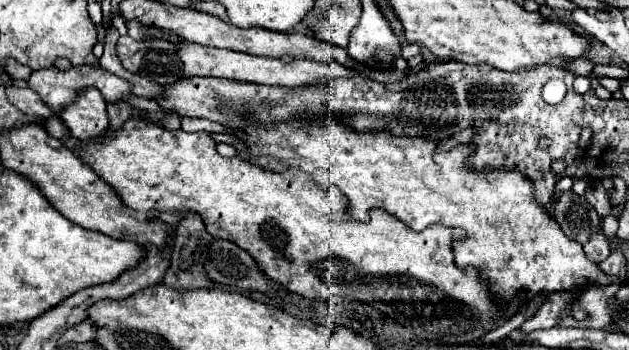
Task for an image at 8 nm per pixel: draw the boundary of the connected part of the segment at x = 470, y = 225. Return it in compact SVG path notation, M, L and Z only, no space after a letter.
M329 120L329 124L325 124L325 122L311 122L311 124L303 124L303 126L299 126L299 124L279 124L279 126L275 126L275 130L273 130L273 128L269 128L269 130L265 128L265 130L263 130L261 124L259 124L259 126L249 124L249 126L245 128L245 134L247 134L247 146L249 146L249 152L251 152L251 162L253 162L253 164L263 166L263 168L269 168L269 170L277 170L277 172L285 172L285 170L289 170L291 166L295 166L295 168L299 168L299 170L311 174L314 182L317 182L321 188L327 189L330 184L335 184L335 186L349 198L349 214L351 214L353 218L357 218L357 220L365 220L371 208L383 208L383 210L391 212L395 218L399 218L401 222L405 222L407 226L411 226L411 228L415 228L415 230L427 228L429 224L435 224L435 222L445 224L445 226L463 228L463 230L467 232L467 240L455 242L455 244L453 244L453 252L455 252L455 262L457 262L457 266L461 266L461 268L465 268L465 266L483 268L483 276L491 282L491 288L497 292L497 298L503 300L503 302L511 300L511 298L515 296L515 290L521 290L521 288L527 290L527 294L525 294L525 304L527 304L527 302L529 302L535 294L539 294L539 292L543 292L545 296L549 296L551 292L569 290L575 282L583 282L583 280L599 282L599 284L609 284L609 282L611 282L611 276L603 274L603 272L599 270L597 264L593 264L591 260L587 260L587 256L585 256L581 244L575 242L575 240L571 240L571 238L567 238L567 236L563 234L563 230L559 228L559 224L557 224L541 206L537 206L537 202L535 202L535 198L533 198L533 184L531 184L523 174L519 174L519 172L499 172L499 170L493 170L493 172L469 170L467 164L465 164L465 158L473 152L473 146L471 146L471 144L461 144L461 146L449 150L449 152L441 152L441 154L439 154L439 152L435 152L437 142L431 142L431 140L423 140L423 138L415 138L415 140L413 140L413 138L395 138L395 136L389 136L389 134L357 134L357 132L345 130L341 124L337 124L337 122L333 122L333 120Z

